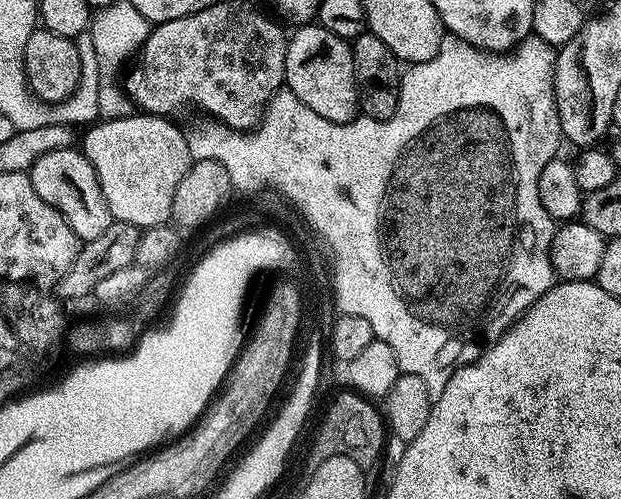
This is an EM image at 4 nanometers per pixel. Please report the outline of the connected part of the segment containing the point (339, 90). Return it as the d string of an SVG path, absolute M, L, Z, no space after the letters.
M307 23L293 30L286 46L286 79L285 88L291 89L316 115L332 123L343 125L359 116L358 84L354 74L354 60L350 50L351 42L324 31L317 23Z

